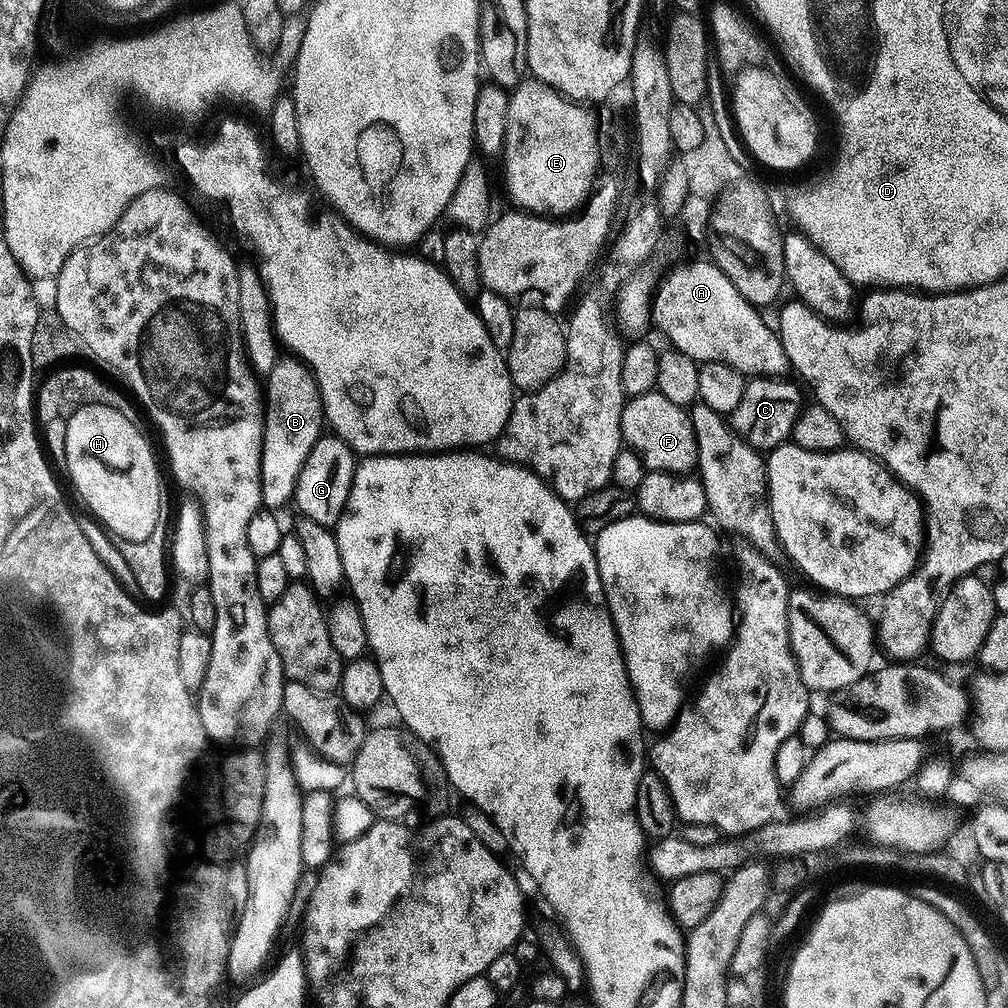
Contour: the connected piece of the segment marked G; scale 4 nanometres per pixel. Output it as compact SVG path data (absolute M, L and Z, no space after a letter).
M335 434L321 435L320 440L312 447L296 483L297 513L310 518L319 524L335 526L344 513L348 491L352 485L352 476L356 472L357 457L350 445Z

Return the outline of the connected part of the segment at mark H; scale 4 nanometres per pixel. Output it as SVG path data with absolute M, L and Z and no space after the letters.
M82 406L66 421L63 467L68 470L68 476L72 479L77 494L84 499L85 506L90 510L88 512L94 514L95 519L113 537L130 542L142 542L150 538L150 534L154 534L154 526L162 523L159 512L160 468L156 465L156 456L152 453L147 438L140 433L140 428L134 421L132 416L122 414L110 406Z

